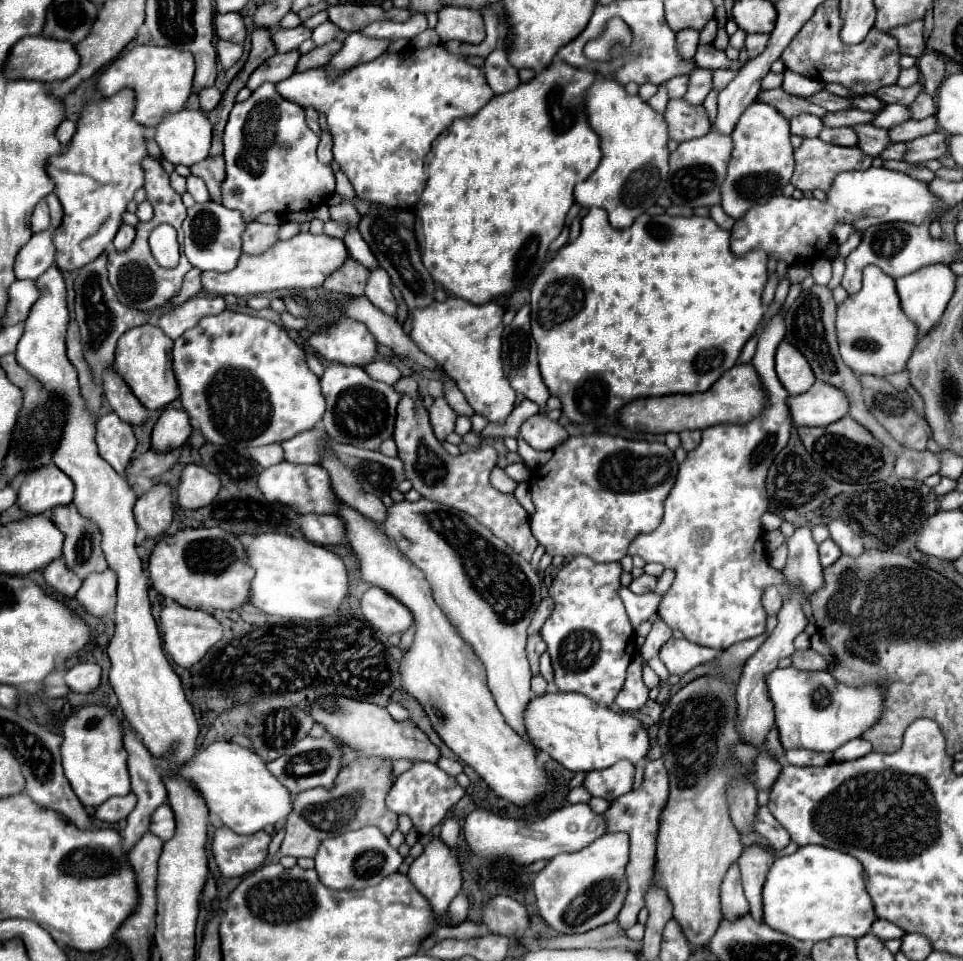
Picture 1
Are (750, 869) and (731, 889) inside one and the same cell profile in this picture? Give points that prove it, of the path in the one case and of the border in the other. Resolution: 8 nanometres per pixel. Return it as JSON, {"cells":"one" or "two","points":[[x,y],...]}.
{"cells":"two","points":[[737,862],[737,865],[739,866],[739,871],[741,872],[741,881],[744,889],[744,894],[750,905],[750,914]]}

